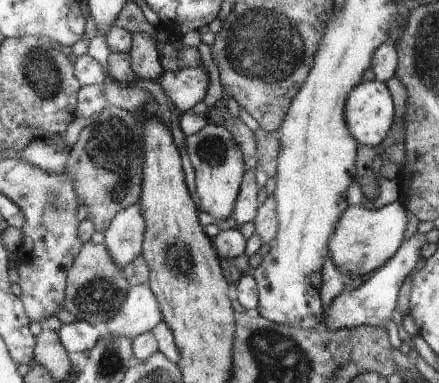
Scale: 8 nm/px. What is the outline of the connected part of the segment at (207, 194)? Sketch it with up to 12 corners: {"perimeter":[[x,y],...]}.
{"perimeter":[[208,123],[186,137],[202,205],[233,217],[246,175],[234,135]]}

